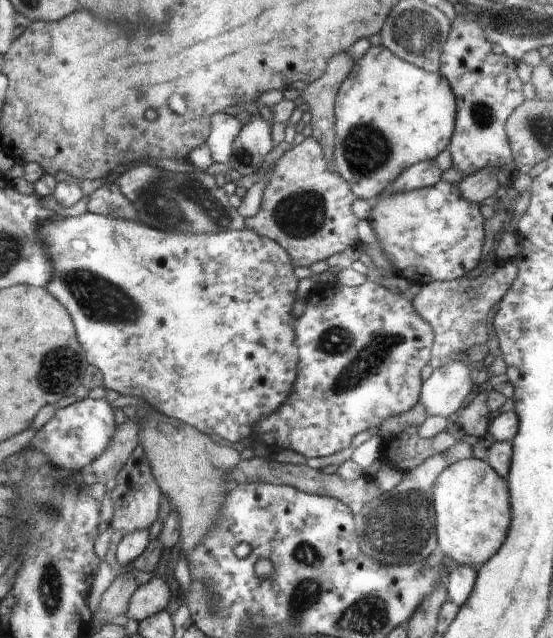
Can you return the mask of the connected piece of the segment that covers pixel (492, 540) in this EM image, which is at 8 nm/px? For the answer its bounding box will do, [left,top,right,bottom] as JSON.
[433,457,512,572]

